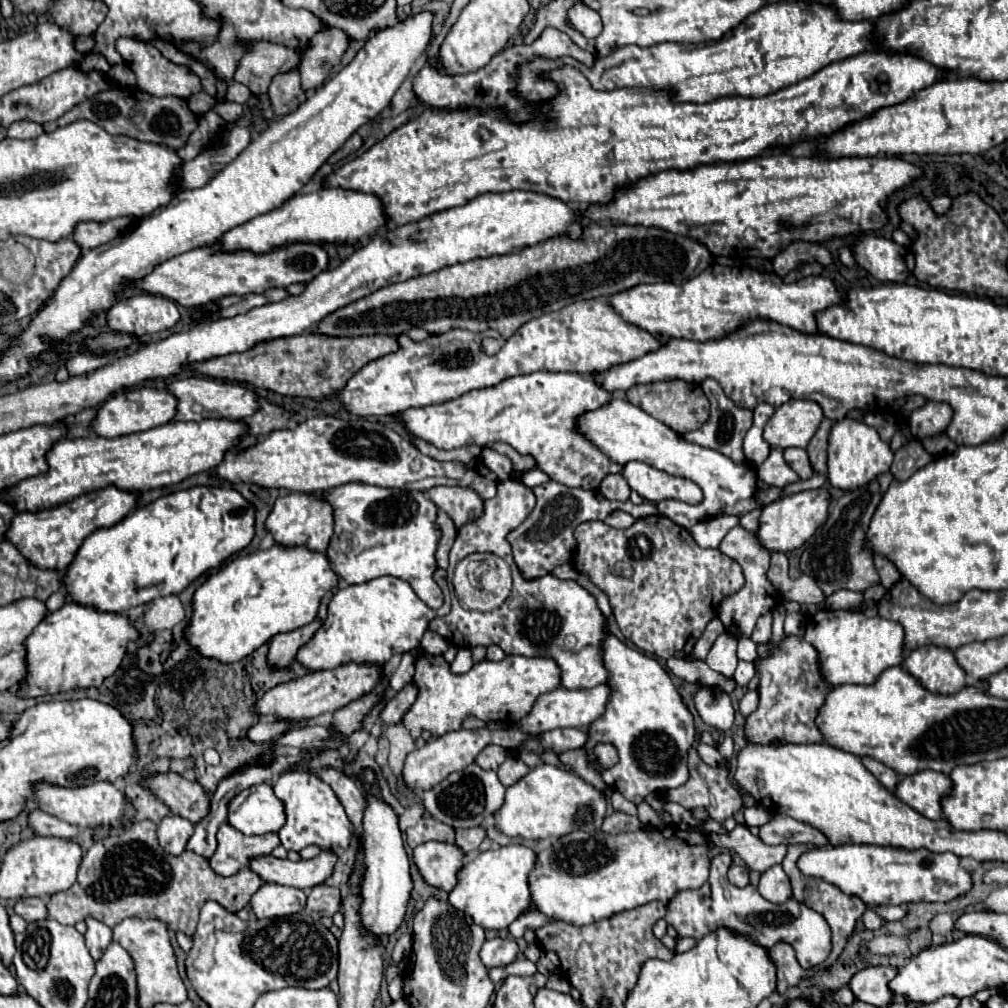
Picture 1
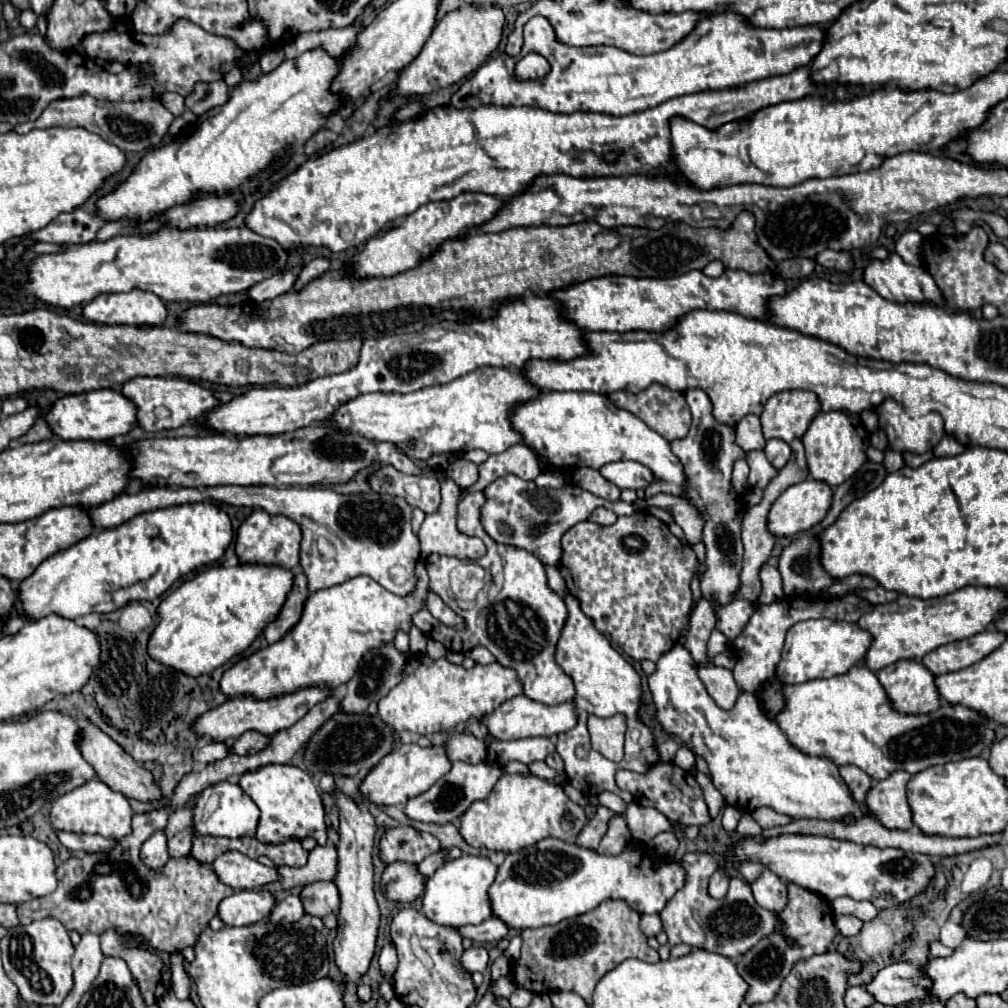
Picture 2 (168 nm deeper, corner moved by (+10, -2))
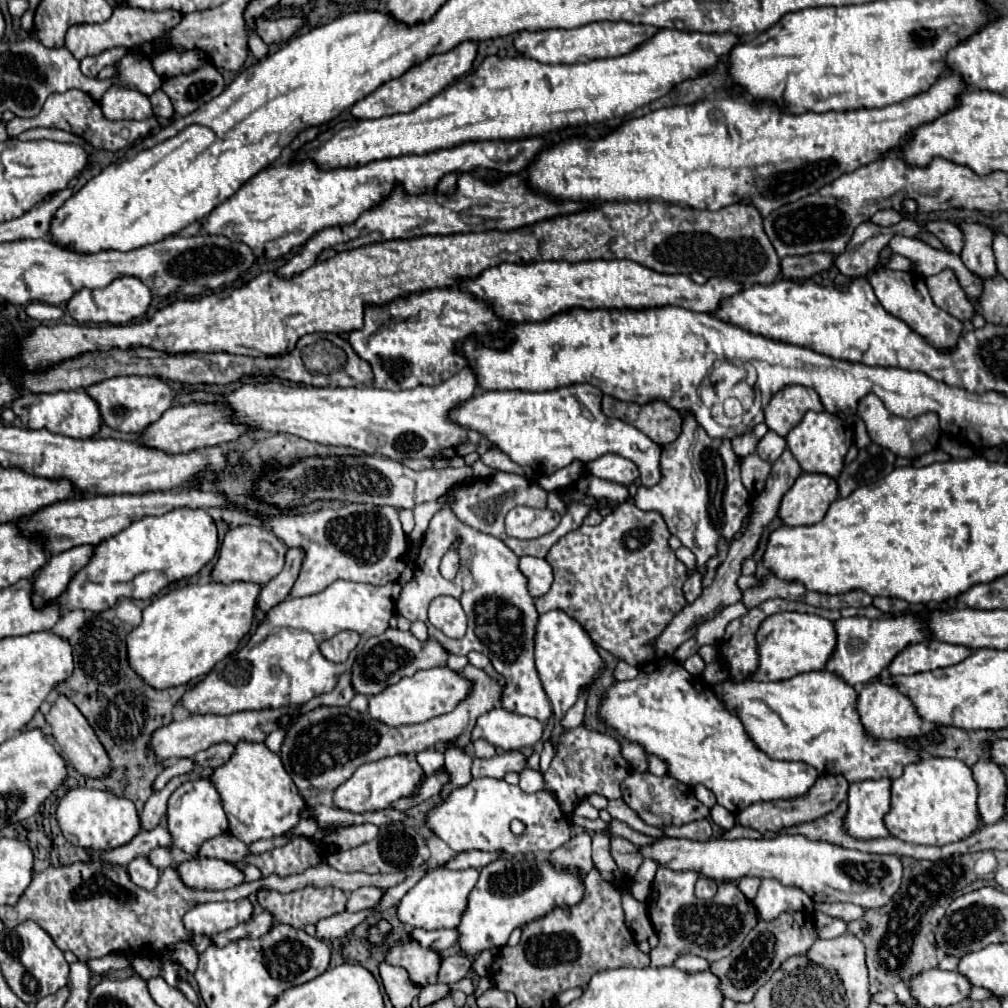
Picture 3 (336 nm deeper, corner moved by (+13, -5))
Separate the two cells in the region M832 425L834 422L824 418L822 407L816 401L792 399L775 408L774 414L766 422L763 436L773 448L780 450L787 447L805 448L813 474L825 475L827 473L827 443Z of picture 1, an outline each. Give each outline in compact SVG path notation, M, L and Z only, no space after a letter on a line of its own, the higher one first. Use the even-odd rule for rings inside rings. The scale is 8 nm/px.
M792 399L775 408L774 414L766 422L763 436L773 448L779 448L780 450L787 449L787 447L805 448L819 429L822 420L824 420L822 407L816 401Z
M824 418L815 435L808 442L808 446L805 447L811 471L815 475L825 475L827 473L827 443L832 425L834 425L833 421Z

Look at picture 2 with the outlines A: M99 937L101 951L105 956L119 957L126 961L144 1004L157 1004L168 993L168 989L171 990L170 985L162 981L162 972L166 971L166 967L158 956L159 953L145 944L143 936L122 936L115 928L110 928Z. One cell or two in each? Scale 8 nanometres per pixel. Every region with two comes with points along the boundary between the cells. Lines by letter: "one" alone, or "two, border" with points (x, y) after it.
A: one

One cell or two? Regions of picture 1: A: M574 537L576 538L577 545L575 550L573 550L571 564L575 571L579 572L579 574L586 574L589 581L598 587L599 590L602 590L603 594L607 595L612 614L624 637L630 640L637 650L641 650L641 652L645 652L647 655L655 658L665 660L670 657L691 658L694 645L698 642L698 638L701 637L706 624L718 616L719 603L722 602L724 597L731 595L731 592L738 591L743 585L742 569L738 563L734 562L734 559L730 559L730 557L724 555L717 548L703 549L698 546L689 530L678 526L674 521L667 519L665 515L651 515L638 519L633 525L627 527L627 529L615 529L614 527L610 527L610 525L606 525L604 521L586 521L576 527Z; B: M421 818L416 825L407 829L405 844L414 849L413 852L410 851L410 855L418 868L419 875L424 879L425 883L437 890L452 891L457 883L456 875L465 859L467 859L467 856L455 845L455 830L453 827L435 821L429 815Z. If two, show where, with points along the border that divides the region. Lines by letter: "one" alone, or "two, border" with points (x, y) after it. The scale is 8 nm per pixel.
A: one
B: two, border (454, 844), (429, 840), (418, 844), (414, 849)

